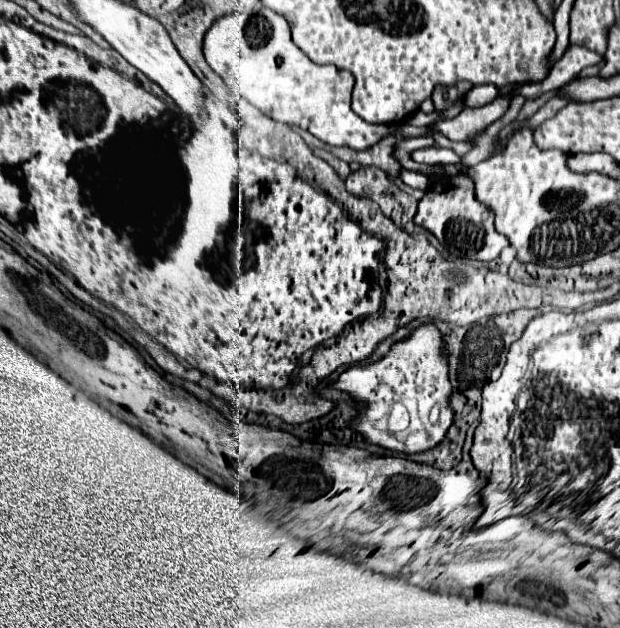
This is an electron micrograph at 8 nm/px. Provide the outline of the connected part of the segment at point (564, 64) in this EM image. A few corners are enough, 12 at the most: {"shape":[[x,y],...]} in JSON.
{"shape":[[569,44],[551,74],[515,92],[535,98],[569,84],[585,66],[603,56]]}

